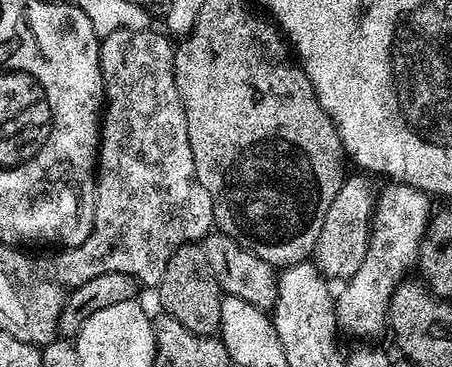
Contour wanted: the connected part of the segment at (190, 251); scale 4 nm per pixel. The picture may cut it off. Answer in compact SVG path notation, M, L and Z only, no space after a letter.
M200 242L186 243L171 256L167 263L169 268L166 269L165 276L161 279L161 299L165 302L166 309L173 314L172 318L176 322L182 323L187 330L197 334L216 336L221 329L220 305L223 291L221 291L220 281L217 280L217 271L213 268L208 253L201 246Z

